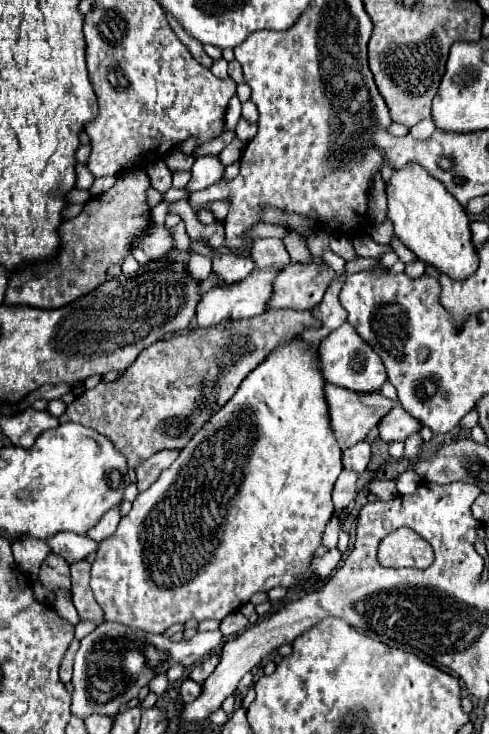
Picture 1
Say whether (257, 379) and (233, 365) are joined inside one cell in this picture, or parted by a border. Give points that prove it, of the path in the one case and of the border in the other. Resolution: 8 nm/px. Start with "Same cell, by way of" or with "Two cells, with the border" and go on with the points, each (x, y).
Two cells, with the border (194, 435), (232, 398), (238, 386), (244, 381), (244, 378), (258, 364), (261, 364), (280, 344), (301, 336)

